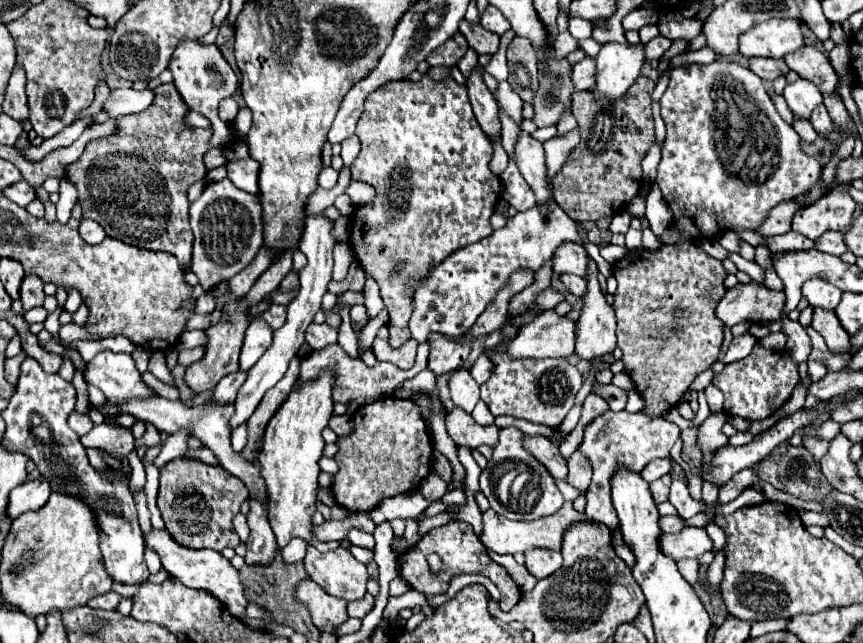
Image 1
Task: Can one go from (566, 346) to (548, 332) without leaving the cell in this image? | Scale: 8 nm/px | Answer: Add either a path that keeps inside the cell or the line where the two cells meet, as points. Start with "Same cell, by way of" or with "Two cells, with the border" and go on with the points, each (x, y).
Same cell, by way of (561, 334)

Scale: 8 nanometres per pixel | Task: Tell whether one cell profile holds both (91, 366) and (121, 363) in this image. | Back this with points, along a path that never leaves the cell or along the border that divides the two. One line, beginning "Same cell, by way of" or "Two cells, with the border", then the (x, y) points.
Same cell, by way of (105, 368)

